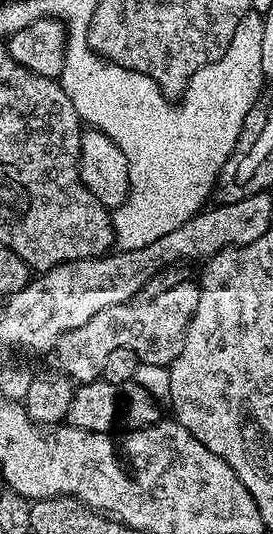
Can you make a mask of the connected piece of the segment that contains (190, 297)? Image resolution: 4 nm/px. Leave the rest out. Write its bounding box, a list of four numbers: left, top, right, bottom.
[55,280,201,383]

